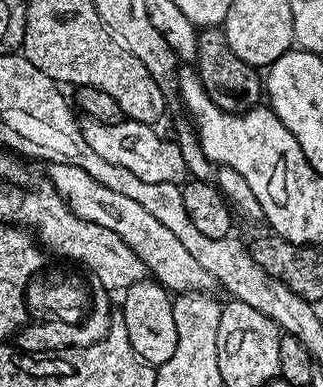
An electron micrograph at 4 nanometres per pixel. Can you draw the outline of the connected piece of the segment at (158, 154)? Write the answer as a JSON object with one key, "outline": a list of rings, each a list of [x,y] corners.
{"outline":[[[86,117],[80,120],[80,125],[87,145],[91,145],[91,149],[95,149],[95,153],[99,153],[103,161],[111,161],[111,165],[123,165],[123,169],[131,169],[131,173],[135,173],[139,181],[180,184],[186,178],[181,148],[172,138],[164,139],[156,131],[156,126],[134,119],[125,119],[117,125],[105,125]]]}

